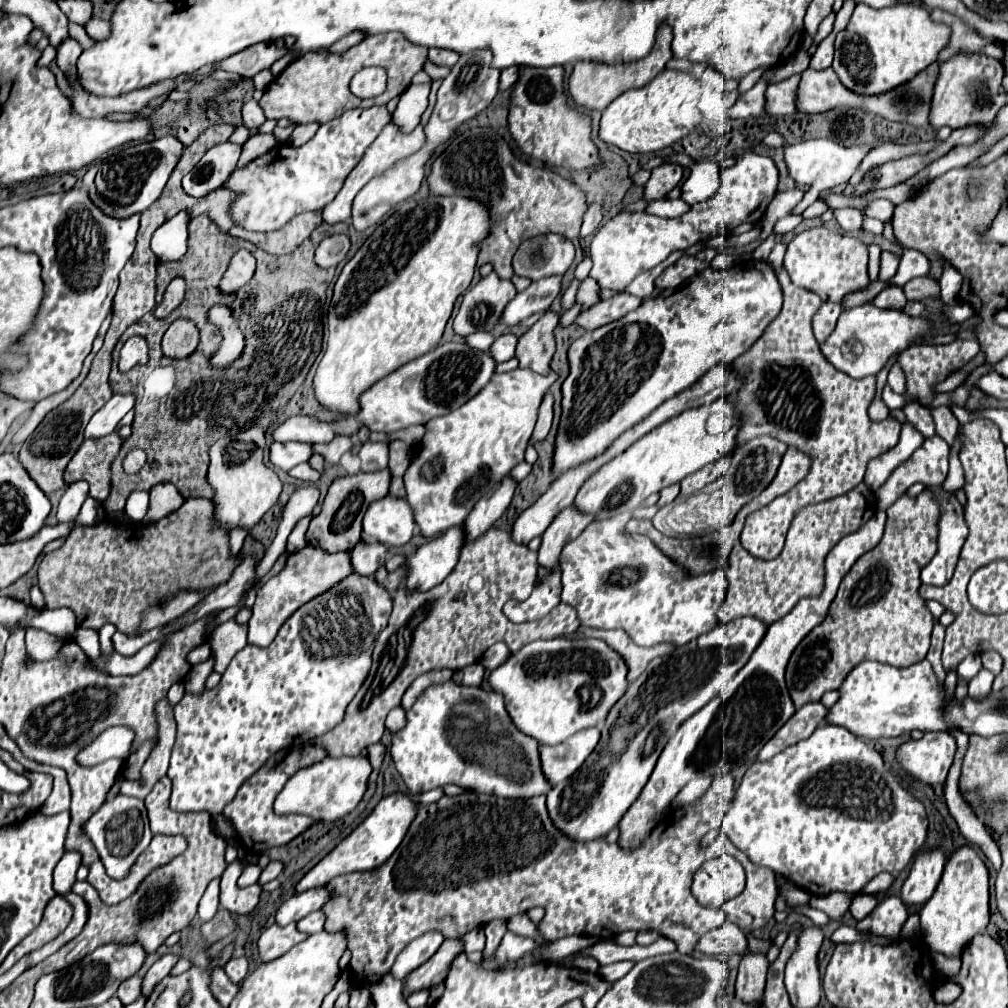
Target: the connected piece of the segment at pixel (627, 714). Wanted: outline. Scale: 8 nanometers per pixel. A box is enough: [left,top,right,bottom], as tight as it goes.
[547,618,767,840]

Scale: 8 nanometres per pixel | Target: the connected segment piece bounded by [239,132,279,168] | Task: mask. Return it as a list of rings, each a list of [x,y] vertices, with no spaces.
[[[253,134],[245,146],[243,146],[243,152],[241,152],[241,158],[239,158],[239,168],[245,168],[249,162],[253,162],[255,158],[267,154],[269,150],[273,150],[279,142],[275,140],[273,134]]]

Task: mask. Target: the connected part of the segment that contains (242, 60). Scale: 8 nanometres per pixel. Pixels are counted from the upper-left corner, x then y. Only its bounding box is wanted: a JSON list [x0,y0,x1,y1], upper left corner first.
[219,42,289,78]

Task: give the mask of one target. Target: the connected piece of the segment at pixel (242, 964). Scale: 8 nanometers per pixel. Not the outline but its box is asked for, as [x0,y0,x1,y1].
[225,958,247,984]

